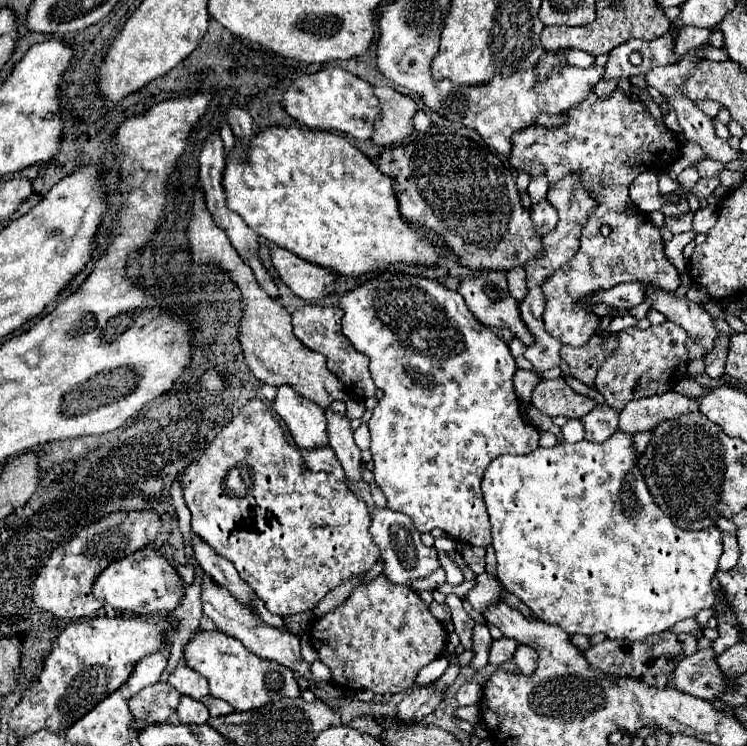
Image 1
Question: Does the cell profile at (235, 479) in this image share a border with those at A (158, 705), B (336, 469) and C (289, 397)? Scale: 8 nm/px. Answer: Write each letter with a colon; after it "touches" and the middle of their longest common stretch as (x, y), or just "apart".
A: apart
B: touches (319, 471)
C: touches (276, 416)

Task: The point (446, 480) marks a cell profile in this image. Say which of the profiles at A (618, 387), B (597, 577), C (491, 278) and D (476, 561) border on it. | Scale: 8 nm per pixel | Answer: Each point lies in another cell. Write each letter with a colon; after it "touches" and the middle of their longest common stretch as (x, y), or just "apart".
A: apart
B: touches (482, 490)
C: touches (472, 312)
D: touches (471, 544)

